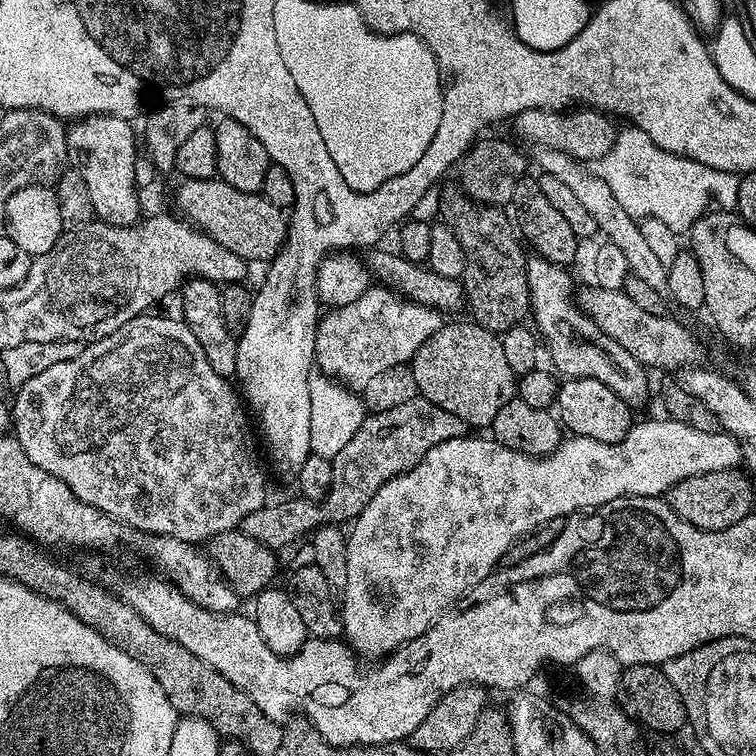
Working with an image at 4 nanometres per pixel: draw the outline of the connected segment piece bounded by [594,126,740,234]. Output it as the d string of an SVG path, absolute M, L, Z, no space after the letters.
M624 126L617 131L614 146L595 165L595 175L600 176L606 186L610 186L614 198L618 198L622 210L626 214L636 217L637 221L646 218L658 218L658 222L666 222L670 230L678 234L691 233L694 222L702 218L708 212L730 212L733 211L738 202L738 186L740 176L726 170L714 170L710 166L702 166L702 162L694 162L685 156L679 156L673 152L662 150L650 142L650 138L641 130Z

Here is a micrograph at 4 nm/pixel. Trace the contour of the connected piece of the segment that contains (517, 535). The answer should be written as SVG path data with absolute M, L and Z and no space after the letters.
M671 418L663 419L644 420L641 424L640 421L633 423L626 438L622 438L622 442L617 444L603 444L594 438L569 435L567 438L561 439L560 445L549 456L542 457L527 456L525 452L515 452L502 446L494 438L483 440L480 437L483 435L480 434L472 434L476 436L465 434L434 446L434 450L430 450L426 454L426 458L422 458L422 462L418 462L418 466L414 466L409 472L403 472L390 478L390 482L386 482L386 486L382 486L382 490L378 490L378 494L374 494L374 498L370 498L370 502L366 502L366 510L362 510L362 514L358 514L355 520L351 521L350 531L347 533L346 586L342 590L342 607L340 608L340 618L344 621L343 639L347 641L357 657L363 658L365 661L376 662L381 658L387 658L399 648L403 648L405 644L409 644L414 638L426 634L426 630L430 630L445 612L467 597L475 584L482 582L487 576L491 576L493 572L497 571L498 565L510 550L510 546L514 546L526 536L531 536L536 529L544 524L549 524L551 520L580 514L585 510L602 506L606 502L614 502L614 498L622 498L623 496L663 497L668 489L673 488L675 484L686 478L714 470L735 468L741 463L740 442L734 439L729 432L723 430L703 432L702 430L694 430L694 426L690 426L686 422L678 422Z

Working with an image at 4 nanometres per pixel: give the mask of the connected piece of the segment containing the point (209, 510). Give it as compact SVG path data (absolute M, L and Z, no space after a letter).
M145 314L135 316L126 326L114 330L101 340L83 345L80 353L70 360L54 362L42 370L42 374L34 374L30 382L19 385L15 389L16 401L11 401L12 428L17 442L26 450L26 458L34 462L34 466L42 466L46 474L54 474L54 478L62 478L82 502L102 510L108 516L120 521L129 529L137 528L137 533L154 536L169 536L184 540L188 544L203 545L212 537L235 529L241 520L254 510L258 510L269 499L268 480L264 477L264 468L260 465L260 456L256 453L258 440L250 423L249 413L238 395L225 377L214 374L210 362L206 362L206 354L202 354L202 346L198 346L198 338L184 323L183 319L171 320L168 316L152 316Z

